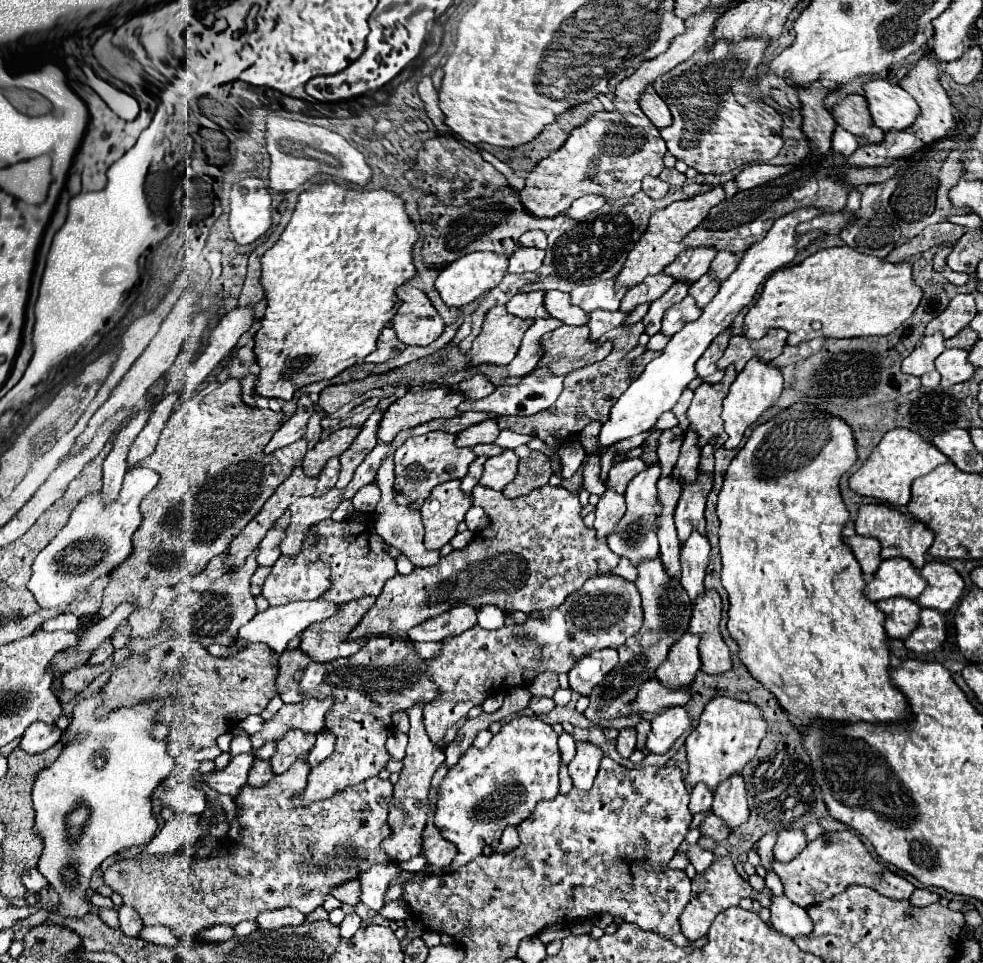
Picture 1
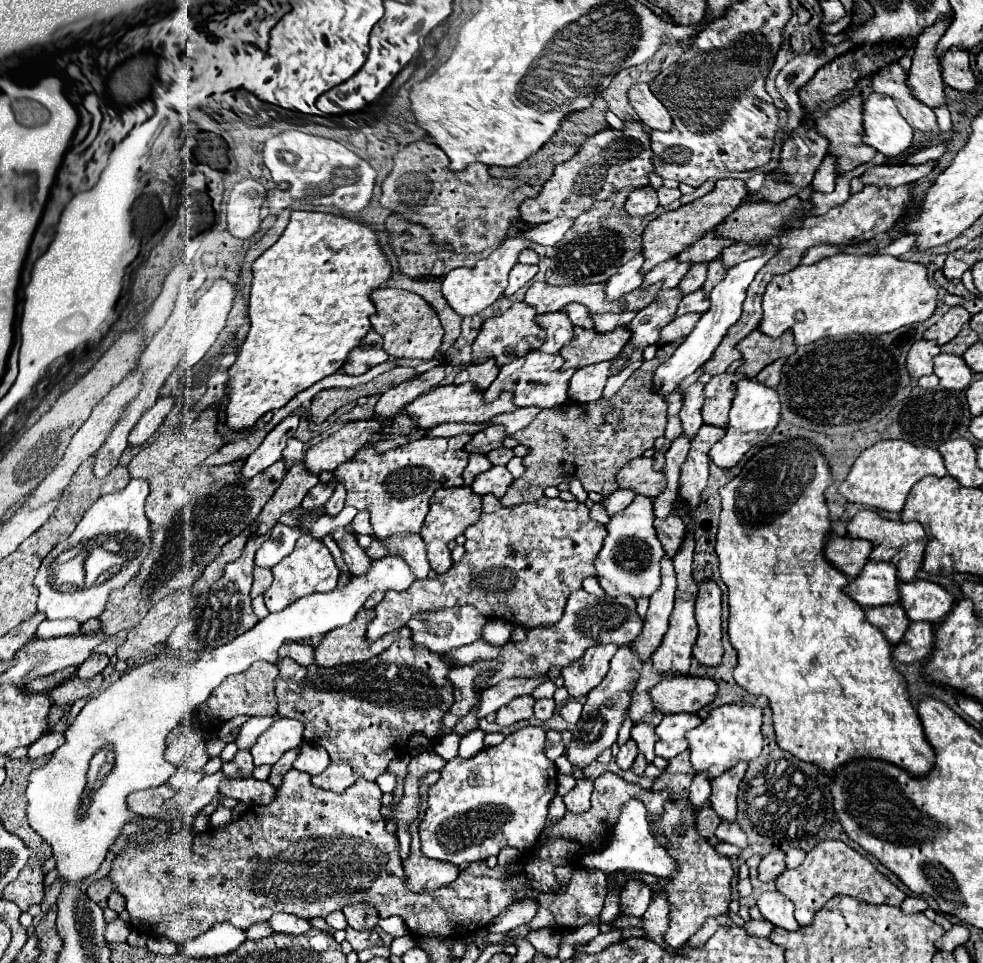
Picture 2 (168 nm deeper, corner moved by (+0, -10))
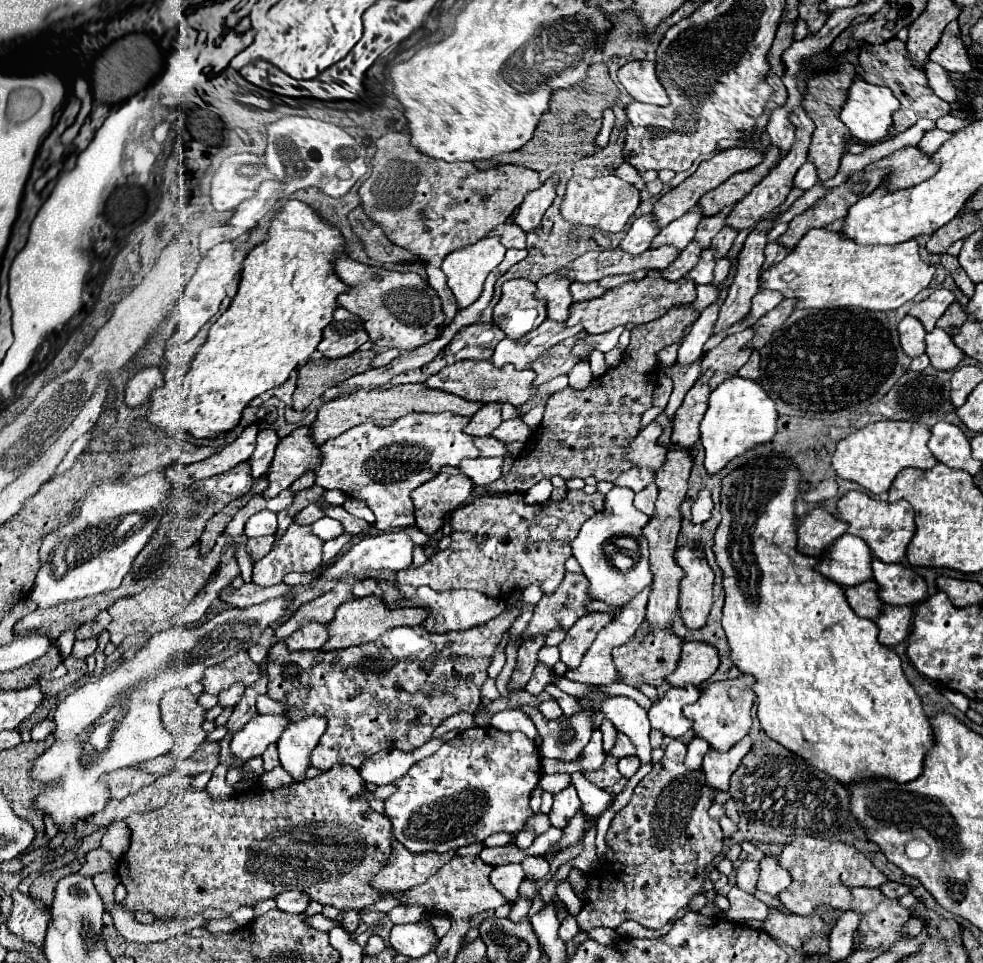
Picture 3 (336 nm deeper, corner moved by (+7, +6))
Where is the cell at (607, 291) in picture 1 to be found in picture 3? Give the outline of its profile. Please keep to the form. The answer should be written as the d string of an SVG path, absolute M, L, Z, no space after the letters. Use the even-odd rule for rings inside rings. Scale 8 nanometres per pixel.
M643 214L631 224L627 236L621 240L619 246L621 246L621 250L637 256L649 248L649 244L653 242L653 238L657 234L659 234L659 228L655 226L655 216Z

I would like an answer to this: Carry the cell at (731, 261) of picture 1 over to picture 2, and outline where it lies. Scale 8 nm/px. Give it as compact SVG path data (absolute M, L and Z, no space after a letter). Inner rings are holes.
M732 244L728 248L724 248L720 260L726 268L732 268L744 260L750 260L754 256L760 256L760 252L764 252L764 246L748 246L748 244Z

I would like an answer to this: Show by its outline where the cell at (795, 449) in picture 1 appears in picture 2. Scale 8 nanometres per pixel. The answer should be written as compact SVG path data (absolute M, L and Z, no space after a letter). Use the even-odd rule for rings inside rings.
M790 438L786 442L770 444L764 446L758 454L754 454L742 472L730 480L726 486L722 486L720 498L722 498L722 512L720 512L720 524L718 524L718 542L716 542L716 554L720 560L720 576L724 584L728 586L728 604L730 604L730 618L728 618L728 634L730 634L730 644L738 652L738 666L734 668L734 678L736 682L750 694L760 696L764 694L770 702L772 708L772 718L774 718L774 730L778 738L778 746L792 756L816 764L828 772L836 770L838 766L846 764L852 758L878 758L878 760L888 760L914 776L922 776L928 772L934 764L934 750L930 748L924 732L922 732L922 722L908 698L906 692L906 682L900 672L894 670L892 666L892 644L866 620L866 614L860 604L856 604L846 592L842 592L848 586L848 578L844 572L836 570L824 556L824 546L826 538L830 536L830 510L826 504L826 488L834 482L828 458L812 440L806 438Z

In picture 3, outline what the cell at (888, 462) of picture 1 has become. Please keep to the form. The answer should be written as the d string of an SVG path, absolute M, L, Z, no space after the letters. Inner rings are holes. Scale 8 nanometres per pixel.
M887 420L887 422L867 424L865 428L837 442L837 450L833 454L833 470L843 480L857 482L859 486L863 486L873 494L883 494L889 490L899 470L907 466L913 466L919 470L931 470L937 464L935 456L927 448L929 436L931 436L929 428L919 422Z

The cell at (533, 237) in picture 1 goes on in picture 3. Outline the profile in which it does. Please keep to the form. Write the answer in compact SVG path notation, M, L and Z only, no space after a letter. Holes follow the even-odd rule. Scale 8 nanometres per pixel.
M501 224L493 228L493 234L499 236L505 248L525 248L525 232L515 224Z

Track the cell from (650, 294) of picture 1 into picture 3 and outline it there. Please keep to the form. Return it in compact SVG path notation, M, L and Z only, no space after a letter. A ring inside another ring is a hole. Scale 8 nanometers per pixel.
M695 206L693 210L689 210L685 216L673 220L671 224L667 224L653 240L651 248L659 248L663 244L671 244L679 250L683 250L693 238L695 238L695 230L697 230L697 224L699 220L703 218L703 212L699 206Z

